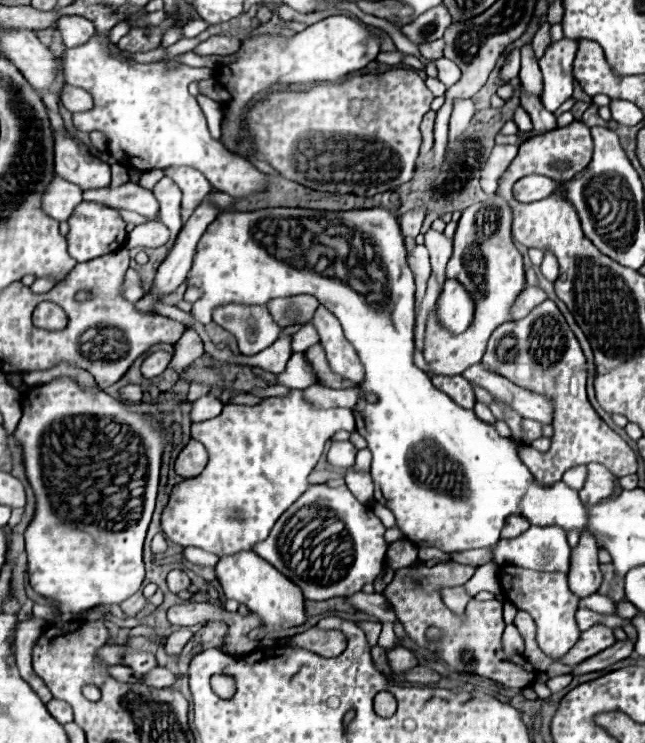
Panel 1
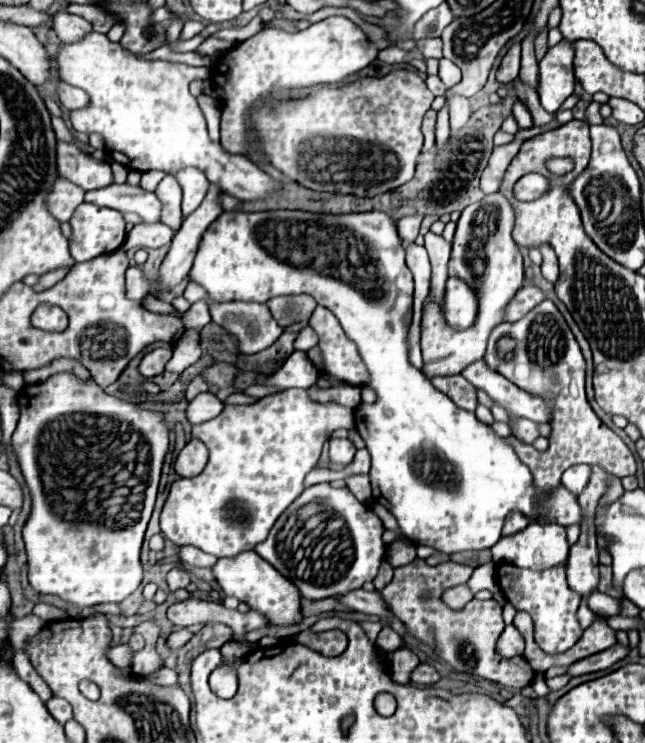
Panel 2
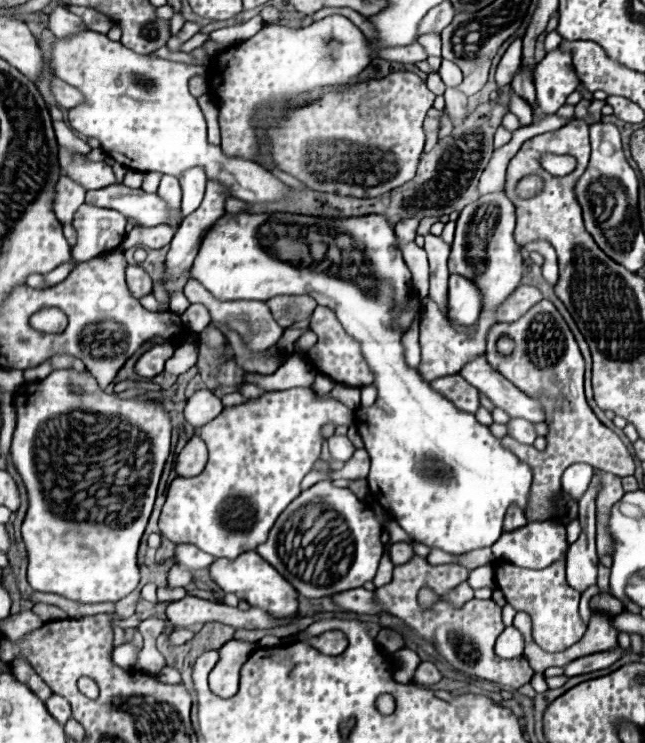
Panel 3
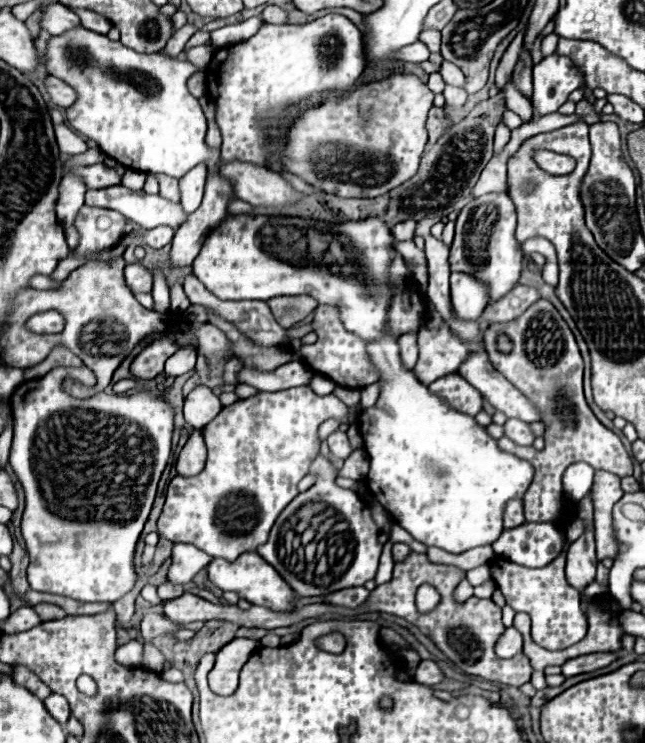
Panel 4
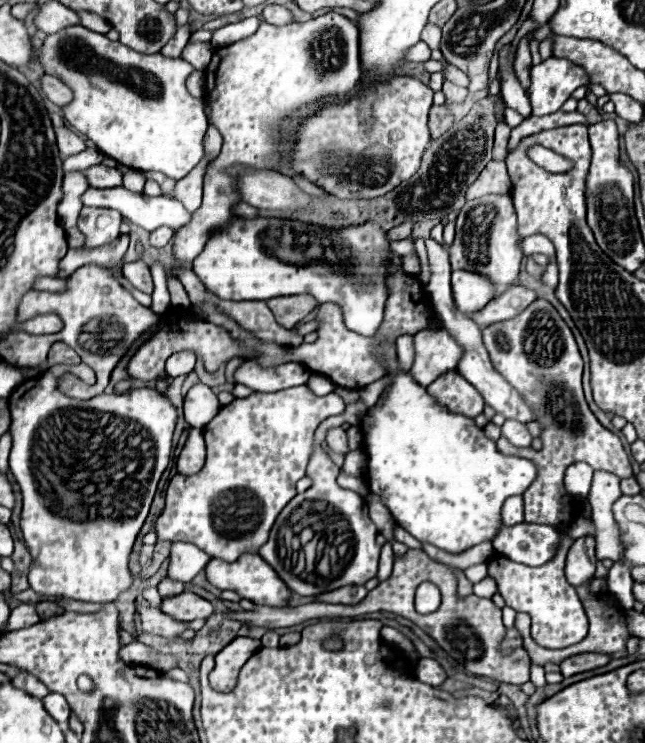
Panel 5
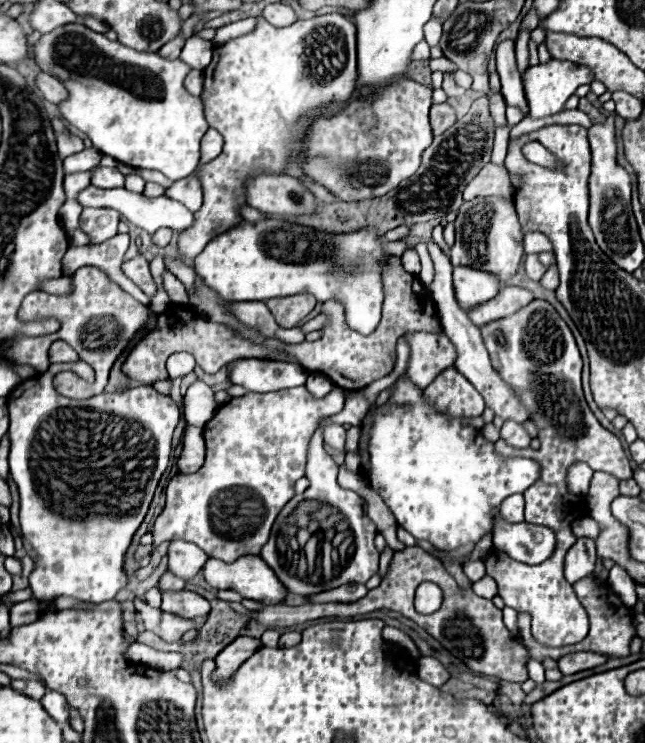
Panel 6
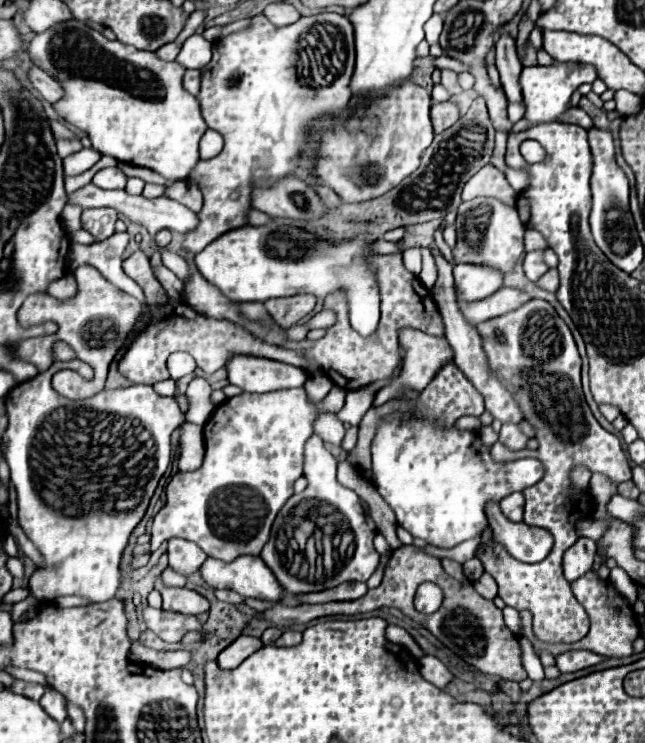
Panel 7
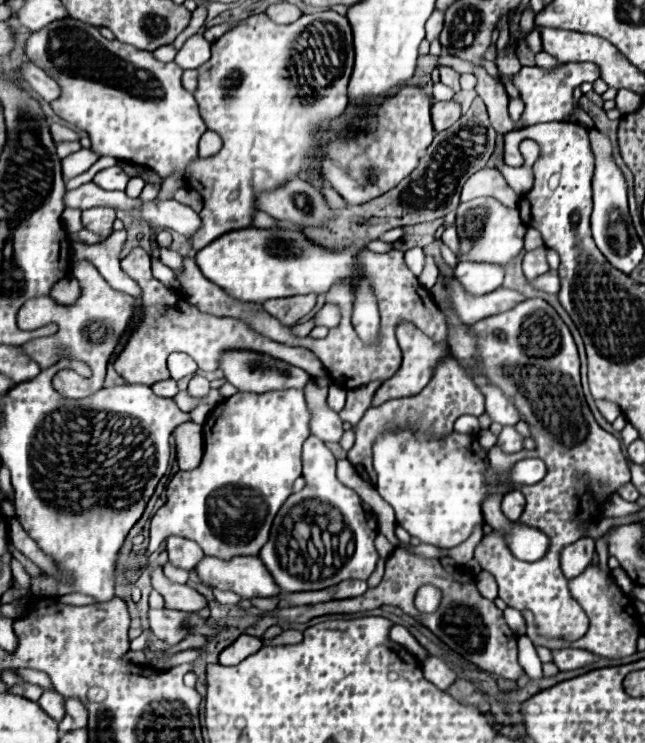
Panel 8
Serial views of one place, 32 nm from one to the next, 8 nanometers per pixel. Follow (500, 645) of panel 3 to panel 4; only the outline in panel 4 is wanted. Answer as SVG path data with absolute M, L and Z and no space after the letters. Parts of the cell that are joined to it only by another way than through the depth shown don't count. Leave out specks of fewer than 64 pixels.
M510 626L500 636L500 640L496 644L496 654L500 658L512 658L512 656L516 656L520 652L522 652L522 634Z

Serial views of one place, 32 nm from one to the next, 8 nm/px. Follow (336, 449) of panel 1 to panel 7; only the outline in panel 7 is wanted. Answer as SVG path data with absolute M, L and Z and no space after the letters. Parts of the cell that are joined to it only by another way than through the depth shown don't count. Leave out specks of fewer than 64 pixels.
M320 414L316 418L314 432L320 434L324 442L334 444L334 446L342 446L342 440L344 440L344 434L346 434L342 422L338 422L334 414Z

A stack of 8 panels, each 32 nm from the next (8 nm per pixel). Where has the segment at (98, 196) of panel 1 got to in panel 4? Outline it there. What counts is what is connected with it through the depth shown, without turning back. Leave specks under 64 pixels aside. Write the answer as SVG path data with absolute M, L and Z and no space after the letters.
M124 186L100 188L86 192L88 206L112 208L122 212L128 220L136 222L140 228L172 226L178 228L188 216L180 204L172 204L158 194L140 194L142 190L128 190Z

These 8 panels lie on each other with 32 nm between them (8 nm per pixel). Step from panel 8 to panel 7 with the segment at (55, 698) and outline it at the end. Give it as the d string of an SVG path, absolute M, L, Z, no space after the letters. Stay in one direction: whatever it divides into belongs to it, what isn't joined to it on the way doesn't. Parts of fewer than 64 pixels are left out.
M46 690L46 694L40 698L40 704L42 708L58 722L62 724L66 718L68 718L68 712L66 712L66 698L54 690Z

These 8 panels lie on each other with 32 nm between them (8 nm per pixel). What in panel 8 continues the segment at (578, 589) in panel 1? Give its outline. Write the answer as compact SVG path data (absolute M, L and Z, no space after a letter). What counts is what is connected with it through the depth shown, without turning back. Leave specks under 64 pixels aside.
M580 538L578 542L574 542L562 549L560 554L560 564L564 570L564 576L568 580L580 576L594 558L594 540L592 538Z

